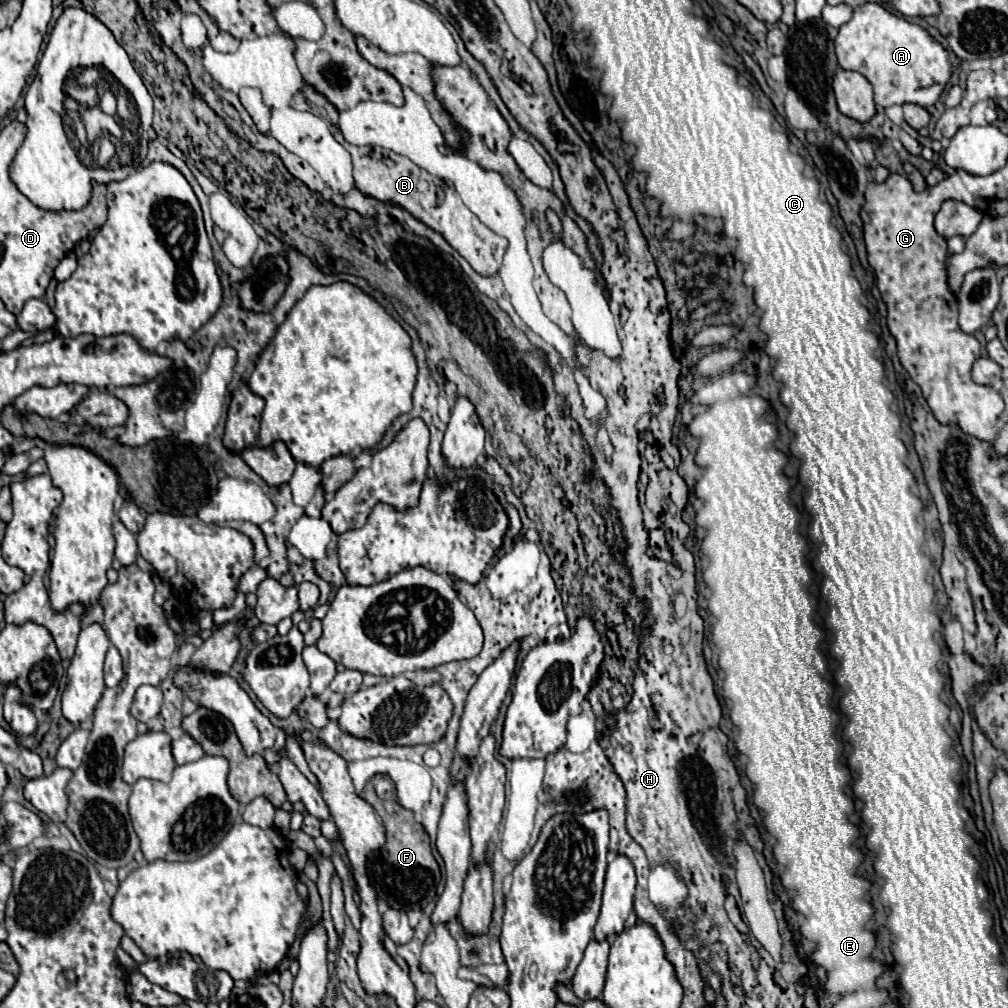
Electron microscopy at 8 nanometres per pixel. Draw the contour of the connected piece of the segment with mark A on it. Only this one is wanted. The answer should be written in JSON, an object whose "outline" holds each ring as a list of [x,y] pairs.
{"outline":[[[867,2],[853,8],[853,18],[839,28],[835,52],[843,70],[855,70],[871,82],[875,90],[875,104],[879,108],[905,102],[931,106],[939,100],[945,84],[951,78],[947,50],[937,44],[921,26],[895,16],[877,2]]]}

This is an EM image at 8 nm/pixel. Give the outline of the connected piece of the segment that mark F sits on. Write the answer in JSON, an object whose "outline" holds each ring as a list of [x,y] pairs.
{"outline":[[[371,780],[363,792],[359,794],[363,800],[367,800],[375,812],[381,816],[383,824],[387,824],[387,842],[383,848],[371,852],[367,856],[367,878],[373,884],[373,888],[377,890],[377,900],[385,902],[389,908],[395,910],[423,910],[429,902],[433,902],[435,894],[437,894],[437,886],[441,882],[441,872],[439,872],[439,864],[435,862],[433,854],[431,854],[431,844],[429,844],[429,836],[423,830],[423,826],[419,822],[413,824],[413,812],[405,810],[399,806],[395,794],[391,794],[387,800],[379,798],[375,792],[375,782]]]}

